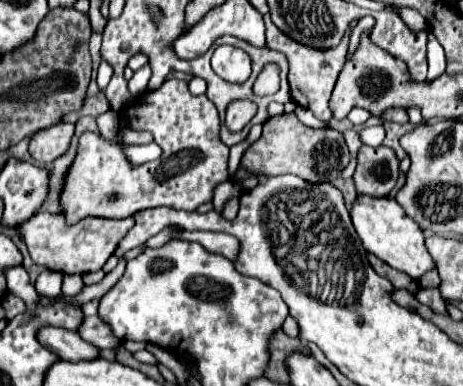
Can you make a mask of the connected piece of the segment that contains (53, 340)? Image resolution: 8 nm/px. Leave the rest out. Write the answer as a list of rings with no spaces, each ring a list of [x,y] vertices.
[[[44,327],[38,333],[38,341],[64,361],[74,361],[74,363],[82,359],[92,361],[100,355],[100,349],[84,341],[76,331],[68,331],[60,327]]]

